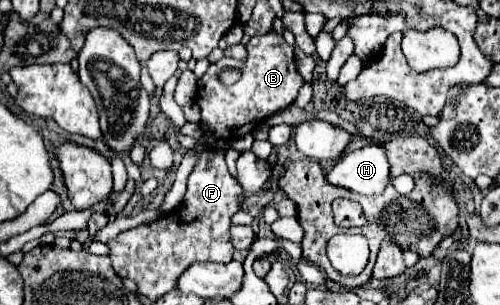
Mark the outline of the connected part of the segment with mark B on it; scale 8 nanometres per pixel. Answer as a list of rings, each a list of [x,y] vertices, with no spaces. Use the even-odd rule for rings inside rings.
[[[269,32],[263,36],[253,36],[247,44],[247,62],[237,62],[233,58],[223,58],[217,64],[211,64],[207,74],[197,80],[199,92],[207,88],[207,98],[197,98],[201,108],[201,122],[213,130],[217,138],[235,140],[249,134],[257,124],[269,118],[273,112],[279,112],[295,102],[299,88],[303,86],[303,76],[295,66],[293,46],[289,46],[281,34]],[[221,68],[239,68],[241,78],[225,86],[219,82]]]

